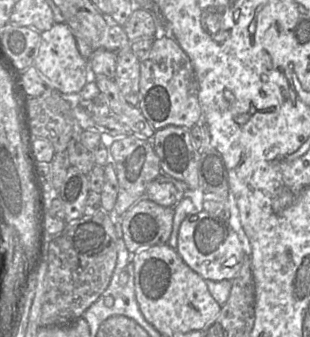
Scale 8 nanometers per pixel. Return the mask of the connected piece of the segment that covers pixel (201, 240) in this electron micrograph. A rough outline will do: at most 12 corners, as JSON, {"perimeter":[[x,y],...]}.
{"perimeter":[[187,216],[176,251],[205,280],[233,280],[243,244],[228,221]]}

